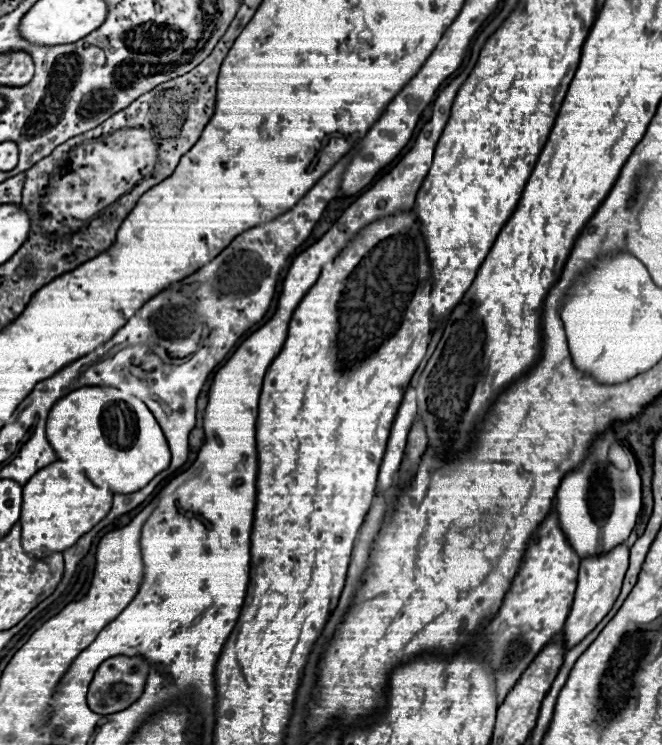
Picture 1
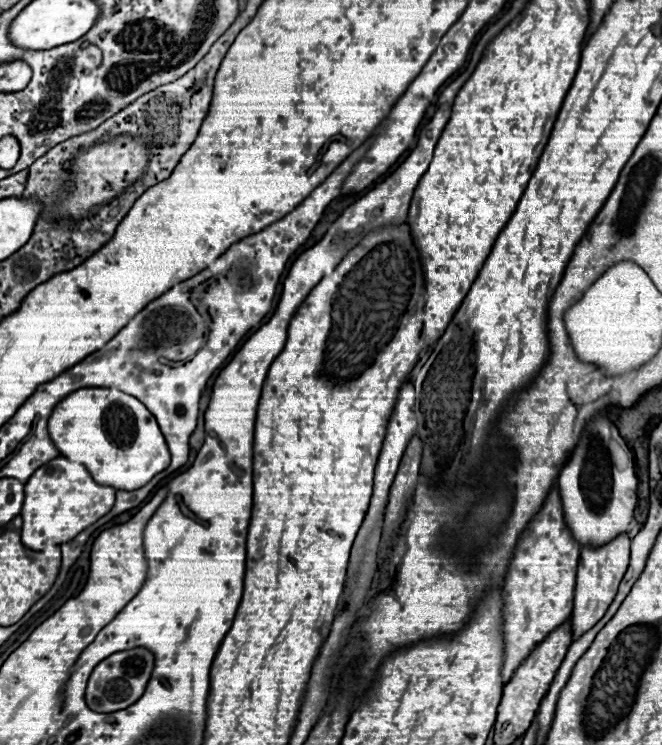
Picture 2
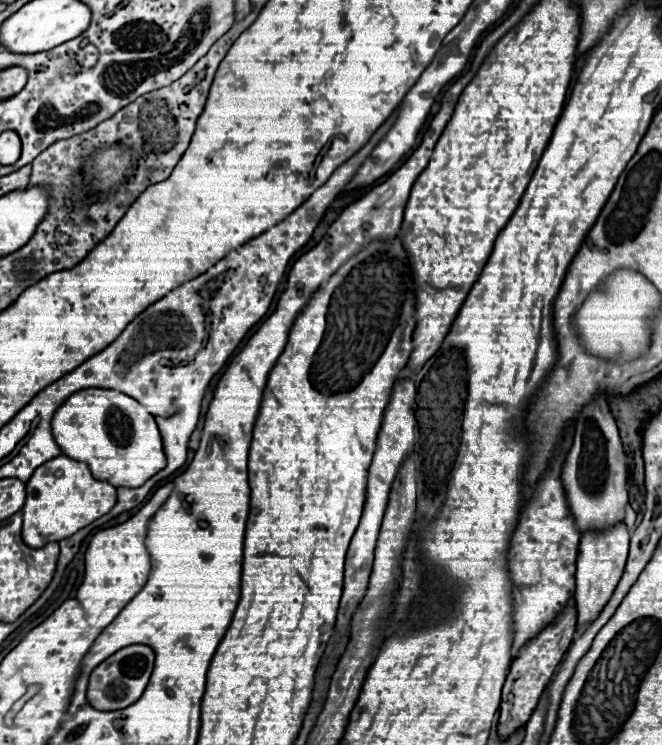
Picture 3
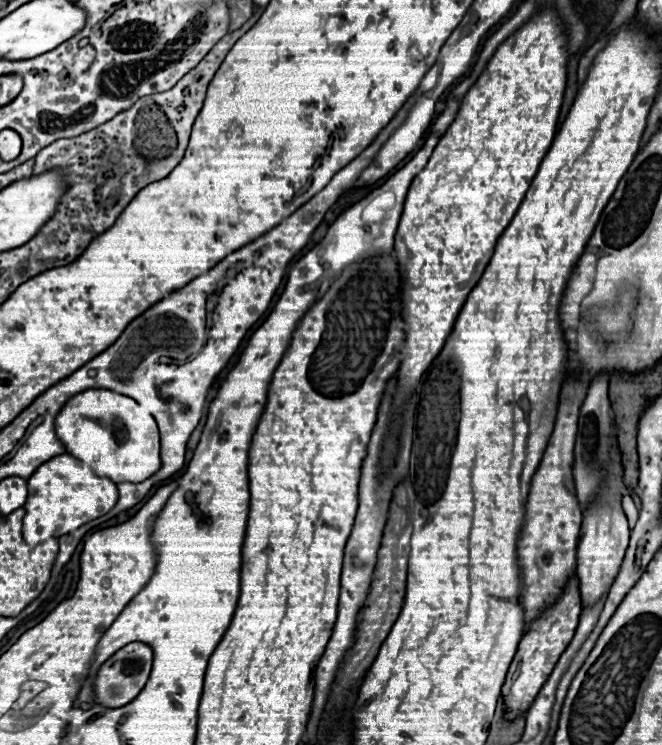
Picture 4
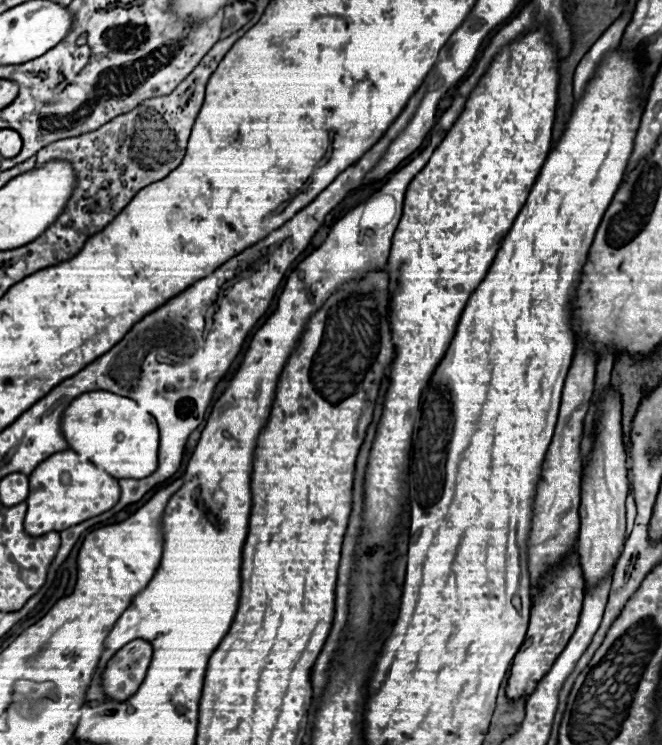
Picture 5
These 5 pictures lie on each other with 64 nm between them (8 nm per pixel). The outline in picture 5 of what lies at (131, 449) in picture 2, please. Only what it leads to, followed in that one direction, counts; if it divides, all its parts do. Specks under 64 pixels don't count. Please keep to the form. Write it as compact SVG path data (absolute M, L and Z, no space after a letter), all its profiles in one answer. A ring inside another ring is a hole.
M104 390L78 396L62 416L62 434L76 454L112 472L118 480L146 478L158 466L158 424L130 398Z

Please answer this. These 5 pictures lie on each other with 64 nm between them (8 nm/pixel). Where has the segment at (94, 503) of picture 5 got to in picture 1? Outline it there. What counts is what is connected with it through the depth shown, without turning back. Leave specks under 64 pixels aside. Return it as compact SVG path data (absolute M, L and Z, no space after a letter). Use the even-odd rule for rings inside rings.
M56 460L42 470L38 470L24 484L24 500L22 500L22 548L42 558L48 552L64 550L68 544L74 544L84 532L88 532L94 524L98 524L112 508L112 492L94 486L88 476L80 470L68 470L66 462Z

